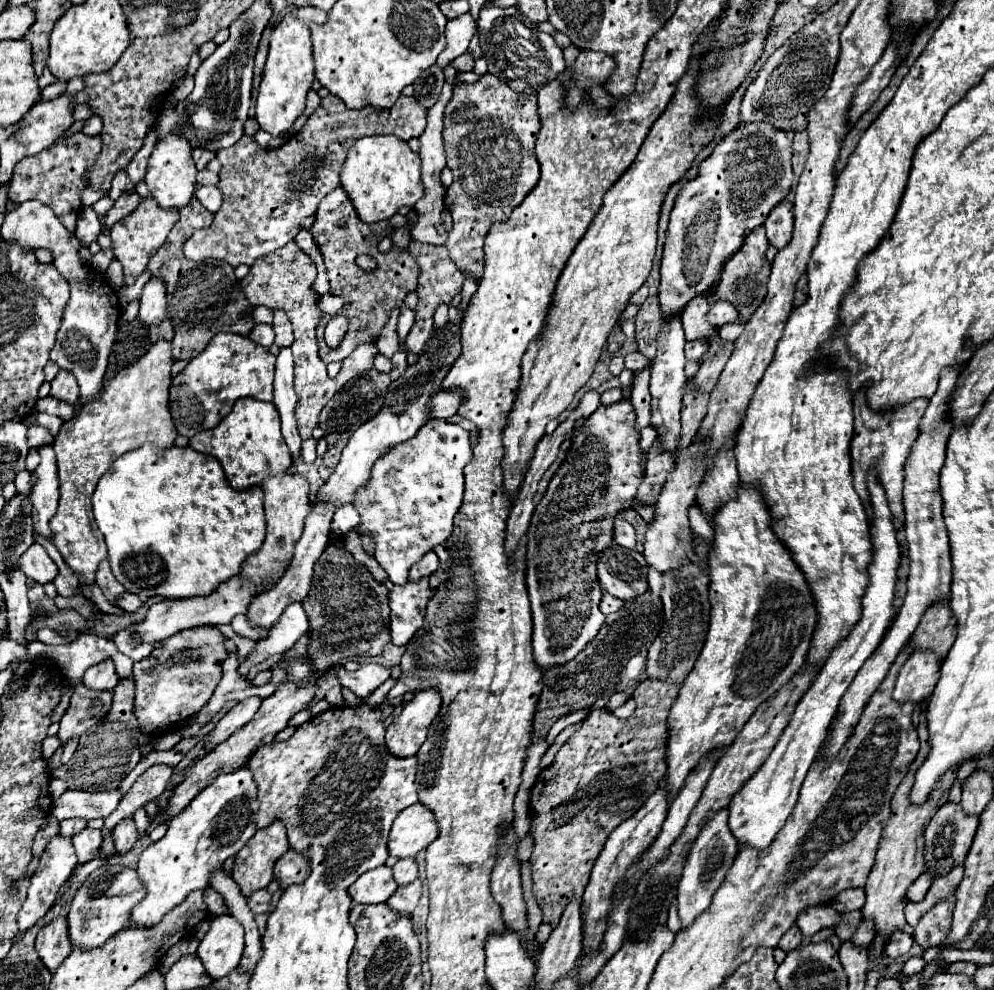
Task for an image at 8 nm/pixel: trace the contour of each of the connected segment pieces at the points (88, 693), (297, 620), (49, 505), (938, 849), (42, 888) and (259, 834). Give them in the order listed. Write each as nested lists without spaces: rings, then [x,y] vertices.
[[[78,684],[74,688],[68,710],[60,718],[58,738],[60,738],[62,746],[66,746],[72,738],[80,738],[88,728],[102,722],[102,718],[110,710],[110,706],[112,706],[112,694],[110,692],[88,690],[86,686]]]
[[[290,602],[280,616],[280,620],[270,628],[268,636],[258,640],[254,650],[244,658],[244,662],[238,664],[238,676],[248,676],[252,666],[258,666],[266,662],[272,656],[282,654],[284,650],[292,648],[294,642],[308,632],[308,616],[302,610],[300,602]]]
[[[42,444],[36,448],[40,456],[38,468],[32,472],[34,486],[30,492],[30,504],[32,504],[32,522],[34,530],[50,536],[48,520],[52,514],[56,514],[56,502],[58,502],[58,474],[56,474],[56,456],[52,450],[52,444]]]
[[[960,804],[940,806],[940,810],[934,814],[932,822],[924,830],[924,862],[926,862],[928,870],[934,872],[932,880],[946,876],[954,866],[964,864],[968,850],[970,850],[970,844],[972,844],[972,838],[976,834],[976,826],[978,826],[978,818],[966,816],[962,812]]]
[[[60,836],[52,838],[52,842],[44,850],[44,854],[40,856],[40,864],[38,864],[36,872],[30,878],[26,900],[24,900],[24,904],[20,908],[20,914],[16,918],[16,922],[18,922],[18,934],[24,934],[28,928],[32,928],[48,912],[48,908],[54,904],[54,900],[56,900],[62,884],[68,880],[68,876],[72,874],[72,870],[74,870],[76,864],[78,862],[76,862],[76,854],[72,850],[72,840],[70,838],[60,838]]]
[[[274,820],[266,828],[258,828],[246,846],[234,856],[232,878],[240,886],[242,894],[248,894],[248,890],[266,888],[272,880],[274,862],[288,848],[286,828],[280,820]]]

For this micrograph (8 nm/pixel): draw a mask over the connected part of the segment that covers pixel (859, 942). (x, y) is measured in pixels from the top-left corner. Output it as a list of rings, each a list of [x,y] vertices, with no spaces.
[[[862,920],[862,924],[858,926],[858,930],[856,930],[856,934],[852,936],[852,944],[856,944],[856,946],[868,946],[872,942],[872,930],[868,930],[868,926],[864,926],[864,920]]]

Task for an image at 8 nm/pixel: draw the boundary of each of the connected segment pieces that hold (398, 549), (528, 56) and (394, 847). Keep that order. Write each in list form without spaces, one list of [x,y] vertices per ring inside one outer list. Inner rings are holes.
[[[432,418],[412,438],[392,446],[388,454],[380,456],[372,466],[372,476],[366,486],[356,490],[354,508],[360,514],[360,524],[356,528],[360,534],[366,534],[374,540],[374,558],[388,572],[388,578],[394,584],[406,582],[412,562],[418,562],[428,550],[442,544],[452,532],[452,518],[458,512],[464,494],[462,470],[470,460],[470,434],[458,424],[446,422],[444,418]]]
[[[484,6],[478,18],[480,26],[480,48],[482,56],[488,62],[488,72],[504,80],[512,90],[534,94],[540,86],[548,84],[560,70],[564,70],[562,48],[554,42],[554,38],[536,24],[528,22],[516,8],[496,8]]]
[[[420,802],[404,808],[390,830],[388,852],[396,858],[414,858],[436,840],[436,820]]]

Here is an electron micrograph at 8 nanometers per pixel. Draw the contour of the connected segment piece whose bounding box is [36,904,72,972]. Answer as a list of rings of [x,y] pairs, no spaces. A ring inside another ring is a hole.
[[[68,904],[64,906],[62,914],[56,916],[48,926],[44,926],[36,936],[36,952],[42,964],[52,972],[72,952],[72,948],[68,946],[68,932],[66,932],[66,922],[64,922],[66,912],[68,912]]]

